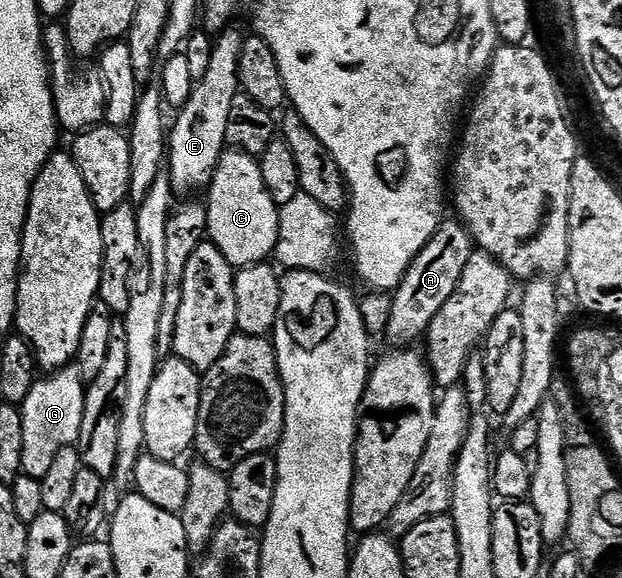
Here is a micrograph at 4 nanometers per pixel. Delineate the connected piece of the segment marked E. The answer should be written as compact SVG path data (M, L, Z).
M226 29L214 39L212 61L208 64L208 74L197 80L188 101L177 112L178 120L173 120L168 131L168 174L170 183L179 196L186 197L189 191L209 188L214 170L218 168L228 144L228 112L232 101L240 94L238 74L244 35Z

